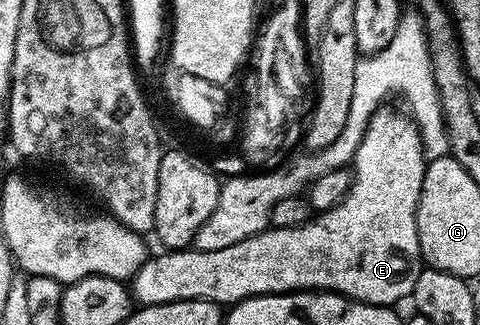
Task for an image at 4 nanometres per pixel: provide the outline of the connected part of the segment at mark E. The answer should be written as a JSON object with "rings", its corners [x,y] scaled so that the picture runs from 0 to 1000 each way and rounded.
{"rings":[[[792,329],[769,366],[758,425],[744,452],[735,492],[735,542],[731,578],[723,597],[698,634],[673,652],[658,652],[635,686],[619,698],[585,698],[583,705],[558,698],[548,714],[527,723],[519,735],[502,735],[502,748],[485,748],[485,760],[460,760],[460,772],[419,772],[404,760],[369,766],[363,772],[331,772],[331,782],[308,788],[304,809],[271,855],[269,886],[273,911],[292,942],[333,938],[335,932],[360,932],[385,920],[419,920],[421,926],[446,926],[458,945],[479,945],[508,926],[513,914],[556,914],[563,902],[619,902],[625,895],[688,895],[708,902],[713,914],[731,914],[740,926],[758,926],[771,938],[829,942],[829,926],[840,926],[858,911],[869,883],[869,858],[885,822],[881,775],[869,735],[869,637],[873,603],[881,572],[881,529],[890,523],[890,495],[881,468],[881,431],[873,397],[846,345],[815,335],[817,329]]]}

